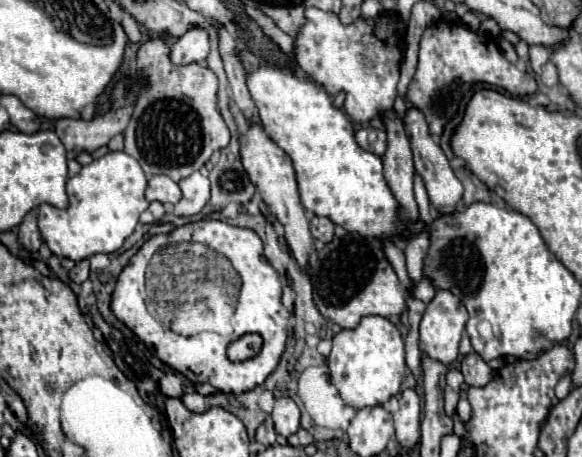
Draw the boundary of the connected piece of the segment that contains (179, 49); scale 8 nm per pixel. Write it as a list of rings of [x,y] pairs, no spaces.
[[[190,29],[186,35],[178,37],[176,43],[170,45],[170,59],[174,65],[190,65],[202,63],[208,55],[210,43],[204,29]]]

